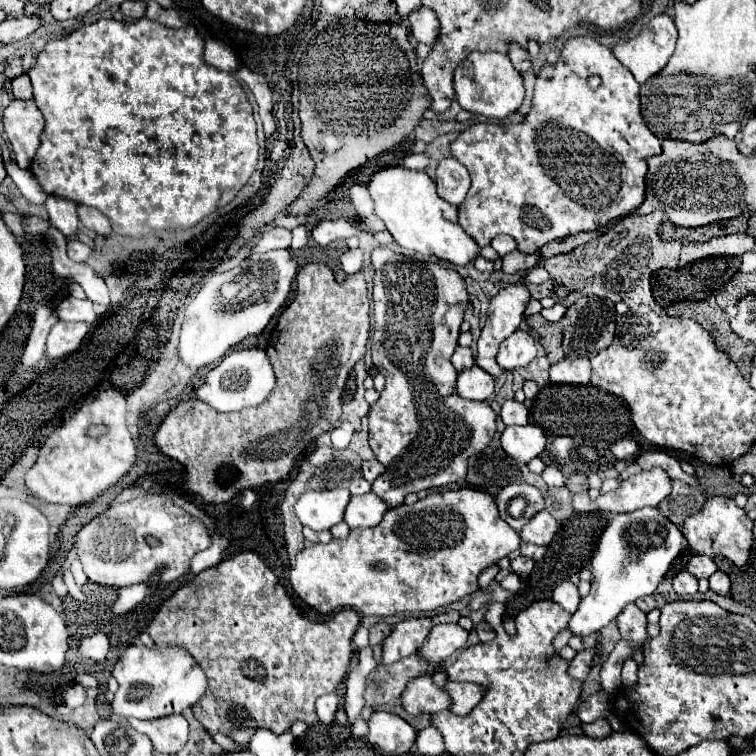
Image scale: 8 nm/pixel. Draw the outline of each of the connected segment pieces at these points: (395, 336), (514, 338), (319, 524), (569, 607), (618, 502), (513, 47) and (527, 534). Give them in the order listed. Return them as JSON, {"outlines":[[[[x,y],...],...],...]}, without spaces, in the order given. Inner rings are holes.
{"outlines":[[[[388,248],[372,250],[370,260],[376,272],[372,288],[374,336],[370,348],[374,366],[386,378],[386,388],[380,394],[380,400],[370,406],[370,448],[386,466],[386,472],[374,480],[372,492],[390,508],[396,508],[404,504],[404,498],[410,492],[464,482],[468,458],[482,452],[496,432],[496,414],[486,402],[460,400],[460,396],[456,396],[458,372],[452,366],[450,356],[456,348],[460,324],[468,306],[468,292],[462,276],[456,270],[442,268],[436,262],[410,262]]],[[[516,330],[512,332],[498,350],[496,362],[504,368],[504,370],[516,370],[520,366],[526,366],[528,362],[532,362],[536,358],[536,344],[534,338],[524,332],[524,330]]],[[[348,488],[308,490],[298,498],[294,512],[302,522],[302,526],[308,526],[316,532],[330,530],[334,524],[342,522],[348,500],[350,500]]],[[[564,580],[560,582],[554,592],[552,592],[552,600],[558,602],[566,612],[574,614],[578,604],[580,604],[580,594],[578,594],[578,588],[570,582],[570,580]]],[[[662,468],[642,470],[628,480],[622,480],[614,492],[590,500],[588,492],[572,494],[576,512],[632,512],[644,506],[658,506],[672,492],[672,480]]],[[[510,42],[510,44],[508,44],[508,50],[510,50],[512,64],[514,64],[514,68],[516,68],[518,72],[526,72],[526,70],[532,68],[532,58],[530,58],[530,54],[528,54],[526,48],[518,46],[516,42]]],[[[542,510],[520,530],[520,536],[522,536],[522,542],[548,546],[554,538],[556,530],[558,530],[558,522],[550,516],[548,510]]]]}

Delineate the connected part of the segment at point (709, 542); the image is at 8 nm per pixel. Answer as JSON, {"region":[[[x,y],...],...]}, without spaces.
{"region":[[[714,496],[714,498],[706,500],[706,504],[702,506],[700,512],[696,512],[696,514],[692,514],[684,520],[682,532],[684,532],[684,538],[688,540],[688,546],[696,554],[704,554],[704,556],[710,556],[710,558],[724,556],[734,566],[744,570],[744,566],[750,558],[750,548],[754,544],[752,526],[754,526],[754,522],[746,516],[746,512],[742,508],[736,506],[736,502],[732,498]]]}

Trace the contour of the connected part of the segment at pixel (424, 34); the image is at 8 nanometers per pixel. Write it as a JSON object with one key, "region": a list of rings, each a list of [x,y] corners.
{"region":[[[422,6],[420,12],[414,12],[412,16],[408,16],[408,20],[410,20],[412,34],[414,34],[416,42],[422,42],[422,44],[432,46],[438,40],[440,22],[438,22],[436,14],[430,8]]]}

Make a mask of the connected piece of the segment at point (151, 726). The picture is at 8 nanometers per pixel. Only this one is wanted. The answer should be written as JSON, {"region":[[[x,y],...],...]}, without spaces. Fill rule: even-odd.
{"region":[[[170,714],[156,720],[128,720],[132,728],[146,734],[158,752],[174,754],[188,740],[188,722],[180,714]]]}

